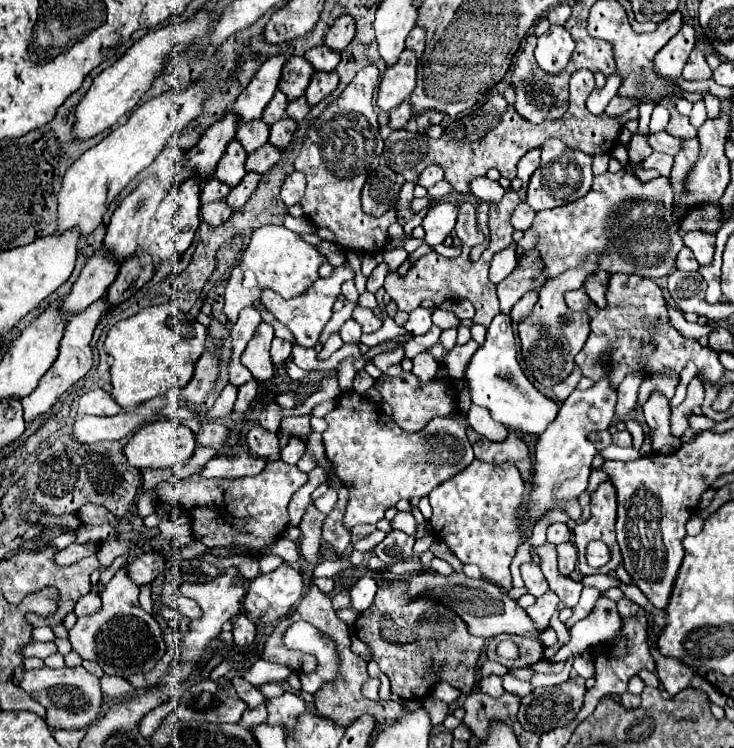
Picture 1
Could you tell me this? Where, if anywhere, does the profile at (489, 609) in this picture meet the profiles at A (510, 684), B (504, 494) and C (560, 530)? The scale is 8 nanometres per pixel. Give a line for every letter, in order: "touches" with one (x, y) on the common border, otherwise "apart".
A: apart
B: touches (494, 584)
C: apart

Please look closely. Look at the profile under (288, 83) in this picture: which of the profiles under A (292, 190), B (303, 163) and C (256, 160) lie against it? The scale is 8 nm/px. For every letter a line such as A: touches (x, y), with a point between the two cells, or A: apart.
A: apart
B: apart
C: apart

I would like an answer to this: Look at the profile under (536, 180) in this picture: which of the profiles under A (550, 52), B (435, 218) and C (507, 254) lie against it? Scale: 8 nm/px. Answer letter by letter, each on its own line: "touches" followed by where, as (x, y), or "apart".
A: apart
B: apart
C: apart

